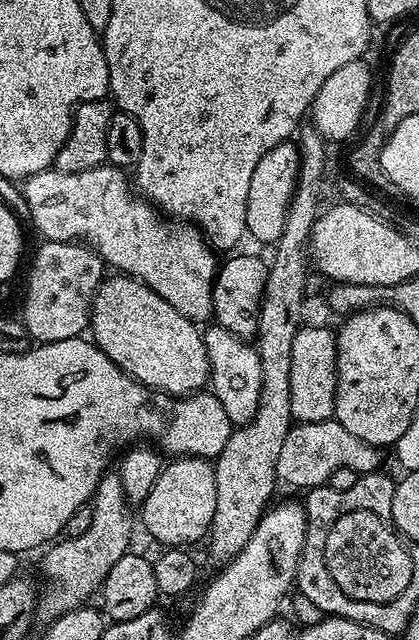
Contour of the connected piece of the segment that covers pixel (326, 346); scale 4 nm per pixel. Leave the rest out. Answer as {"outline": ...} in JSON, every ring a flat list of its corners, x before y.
{"outline":[[326,328,298,329,292,338,292,406,290,415,297,423,334,419,336,382,338,381,338,337]]}

